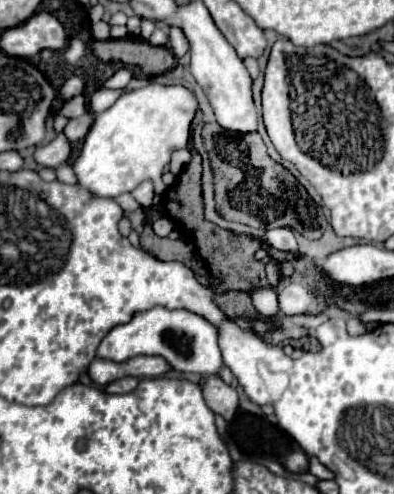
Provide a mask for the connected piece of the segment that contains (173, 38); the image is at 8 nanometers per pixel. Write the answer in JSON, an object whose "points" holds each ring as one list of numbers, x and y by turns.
{"points":[[178,26,170,28,170,48,172,48,176,58,182,58,188,52,188,40]]}

